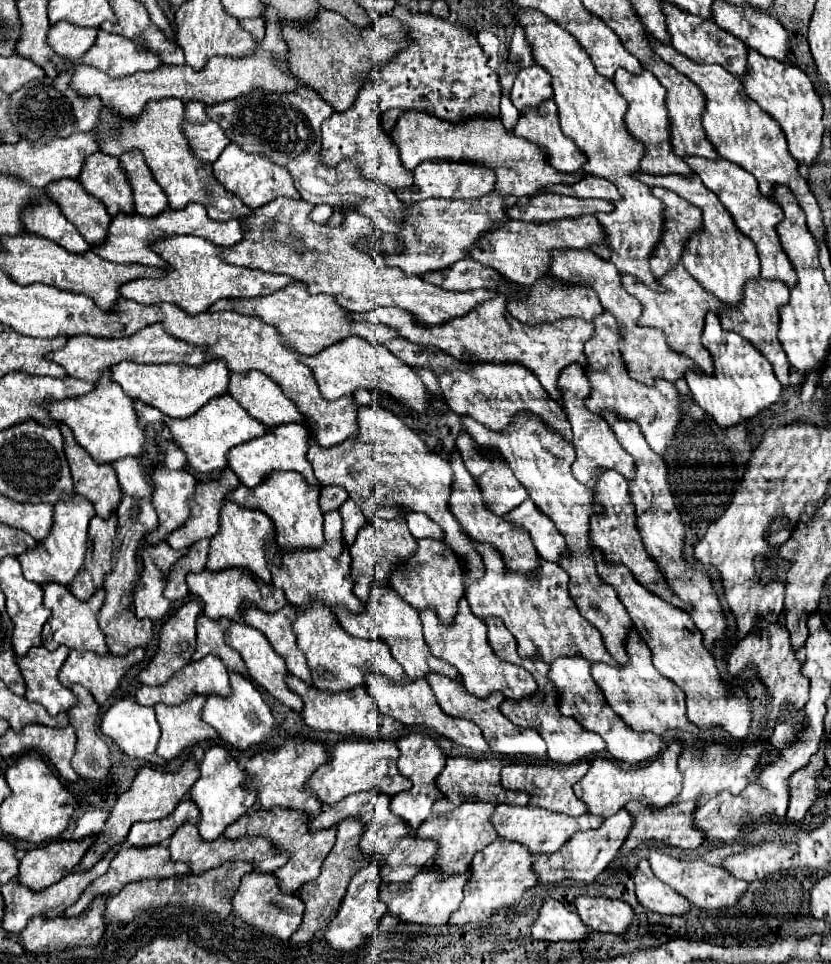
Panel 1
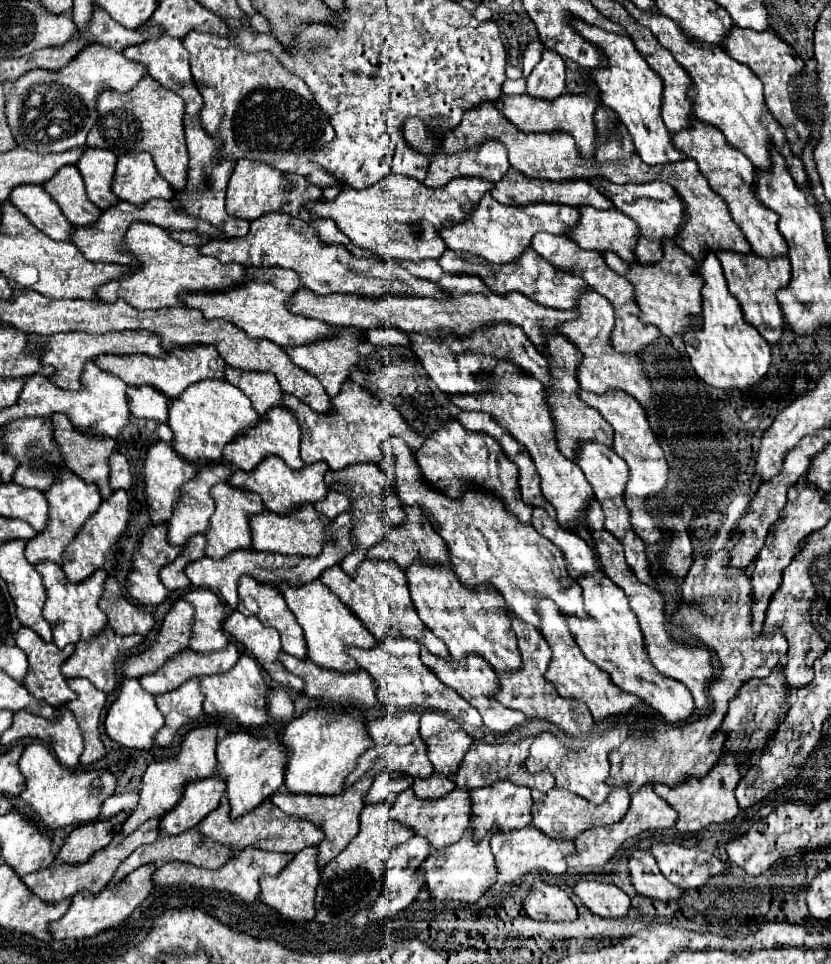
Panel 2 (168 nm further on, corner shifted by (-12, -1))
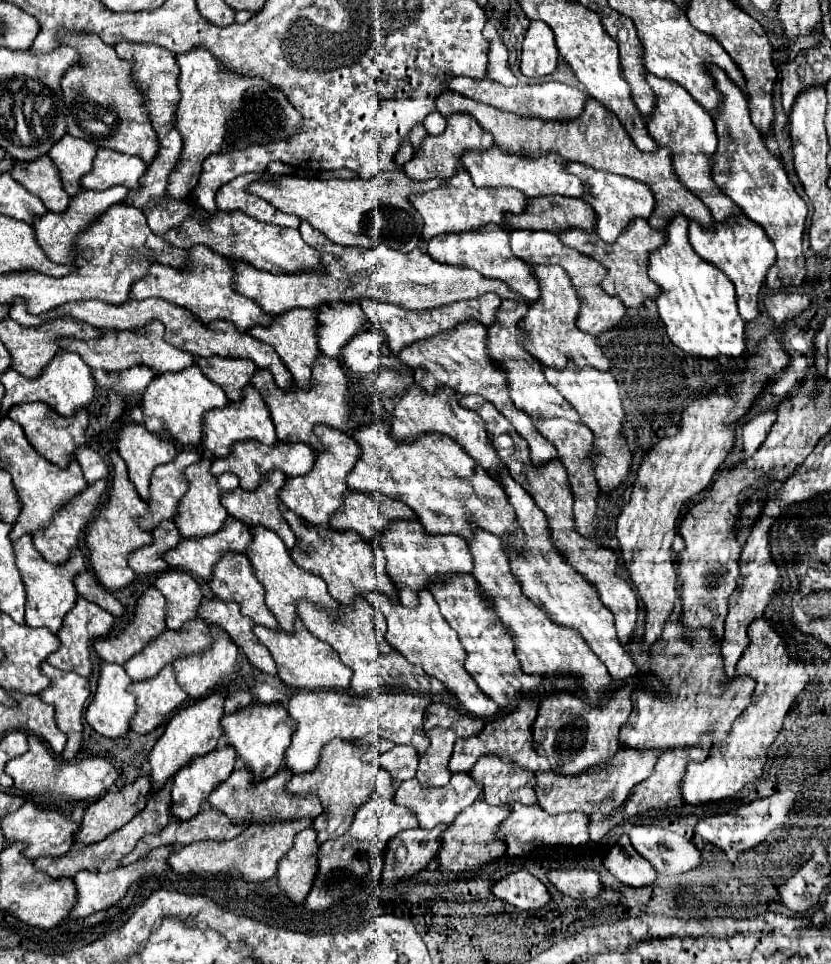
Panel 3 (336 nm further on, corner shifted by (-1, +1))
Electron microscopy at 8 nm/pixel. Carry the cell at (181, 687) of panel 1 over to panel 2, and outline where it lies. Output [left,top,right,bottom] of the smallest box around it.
[139,641,239,695]

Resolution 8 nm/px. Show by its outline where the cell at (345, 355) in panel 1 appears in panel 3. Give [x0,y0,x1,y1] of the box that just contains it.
[248,309,320,389]

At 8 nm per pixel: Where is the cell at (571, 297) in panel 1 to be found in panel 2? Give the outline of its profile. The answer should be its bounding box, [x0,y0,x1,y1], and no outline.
[438,249,587,309]

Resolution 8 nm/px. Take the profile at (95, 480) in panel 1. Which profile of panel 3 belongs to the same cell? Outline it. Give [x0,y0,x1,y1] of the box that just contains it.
[10,403,88,469]

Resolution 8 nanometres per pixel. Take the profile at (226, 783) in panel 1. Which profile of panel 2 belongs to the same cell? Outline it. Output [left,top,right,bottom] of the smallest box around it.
[217,731,285,817]

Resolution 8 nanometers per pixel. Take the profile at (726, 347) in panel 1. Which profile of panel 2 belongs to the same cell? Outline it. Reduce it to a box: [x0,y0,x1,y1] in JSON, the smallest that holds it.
[683,251,771,391]

